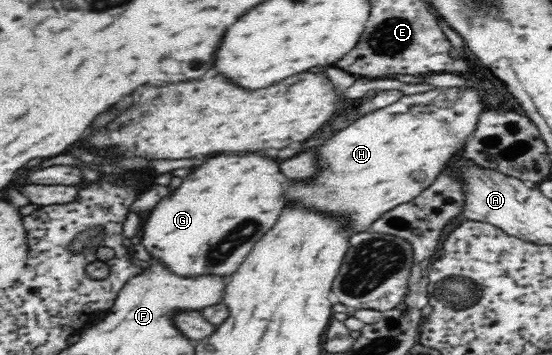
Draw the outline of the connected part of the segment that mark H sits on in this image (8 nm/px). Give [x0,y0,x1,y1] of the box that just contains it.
[287,87,489,231]

